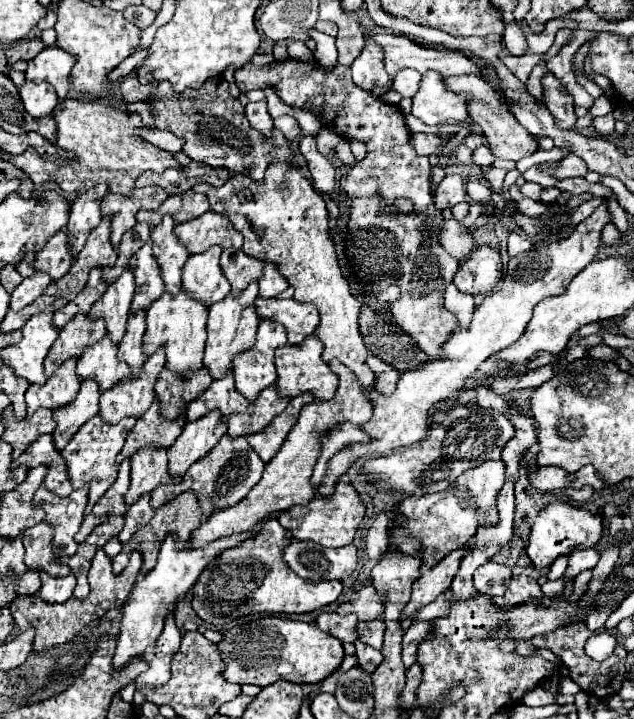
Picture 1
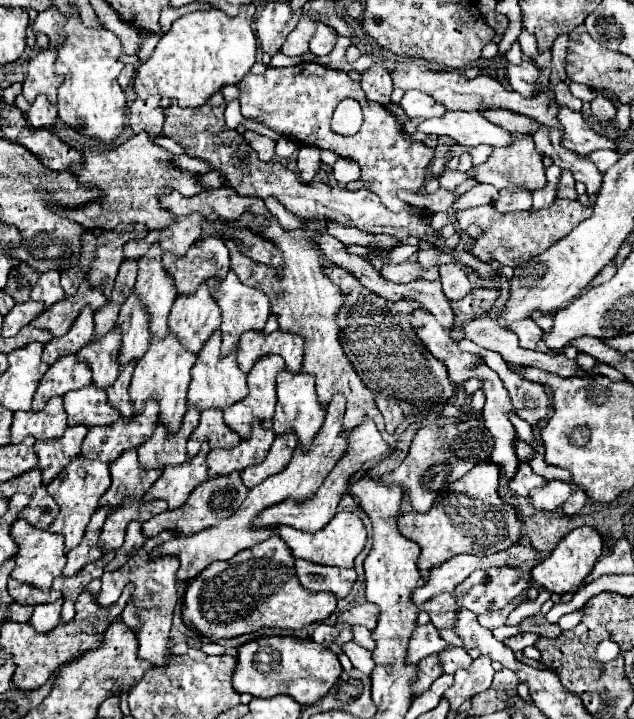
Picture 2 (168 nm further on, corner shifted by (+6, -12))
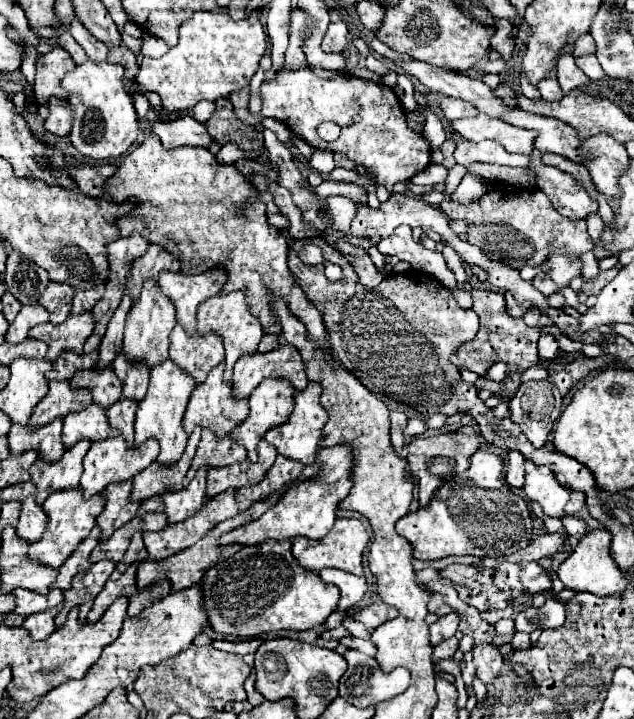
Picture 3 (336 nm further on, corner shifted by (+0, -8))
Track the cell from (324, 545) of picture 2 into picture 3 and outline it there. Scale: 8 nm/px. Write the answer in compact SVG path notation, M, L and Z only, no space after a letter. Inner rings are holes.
M337 518L333 530L321 540L309 540L305 536L293 538L293 556L305 570L317 572L321 568L339 568L351 574L363 574L363 552L369 546L371 536L367 526L359 518Z

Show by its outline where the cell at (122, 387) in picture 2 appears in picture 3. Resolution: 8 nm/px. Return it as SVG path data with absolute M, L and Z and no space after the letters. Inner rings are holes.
M121 398L119 402L115 402L107 408L109 422L113 424L113 428L119 428L119 432L127 440L127 446L133 444L133 436L135 436L135 432L133 432L135 410L137 410L137 402L129 400L129 398Z

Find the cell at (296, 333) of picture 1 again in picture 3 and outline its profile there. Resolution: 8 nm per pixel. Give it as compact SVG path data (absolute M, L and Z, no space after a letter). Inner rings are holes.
M281 344L271 352L251 352L237 360L233 370L233 394L247 398L265 376L289 378L297 390L303 390L309 382L301 354L291 344Z

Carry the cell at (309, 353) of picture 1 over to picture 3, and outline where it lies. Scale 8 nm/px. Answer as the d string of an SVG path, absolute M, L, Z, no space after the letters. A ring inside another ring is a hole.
M309 384L305 390L295 392L293 394L293 402L295 402L293 412L291 412L287 424L271 428L265 434L265 440L269 440L277 448L279 454L283 454L287 458L293 458L293 460L299 460L303 464L313 464L315 462L317 442L321 438L321 428L327 422L327 412L325 412L325 408L321 408L319 396L321 396L321 384Z

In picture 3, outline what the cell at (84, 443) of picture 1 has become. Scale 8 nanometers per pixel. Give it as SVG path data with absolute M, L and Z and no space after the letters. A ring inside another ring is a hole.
M69 488L65 492L53 492L53 496L49 496L43 502L43 508L49 516L47 532L43 534L43 538L39 542L31 544L29 556L39 560L41 564L59 568L71 556L71 552L79 546L79 542L85 540L85 536L89 536L91 528L95 526L95 518L103 510L103 506L105 506L105 500L101 500L101 492L97 496L91 496L91 498L83 498L81 488Z

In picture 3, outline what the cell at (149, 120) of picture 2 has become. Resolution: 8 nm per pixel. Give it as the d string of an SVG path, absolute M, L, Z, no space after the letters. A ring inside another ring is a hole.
M183 116L177 120L155 120L153 122L153 134L159 136L161 144L165 148L177 148L177 146L203 146L209 148L213 142L207 134L205 124L193 120L191 116Z

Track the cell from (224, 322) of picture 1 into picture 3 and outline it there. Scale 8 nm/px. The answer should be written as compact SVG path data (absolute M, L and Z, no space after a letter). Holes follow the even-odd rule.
M221 362L217 368L213 368L213 372L209 372L209 376L205 378L205 384L199 384L195 388L195 392L191 394L191 400L189 400L185 418L183 418L183 426L185 426L187 434L191 434L195 424L199 424L199 426L211 428L217 436L225 436L233 430L233 426L237 426L239 422L243 422L247 418L249 402L237 400L233 396L233 384L223 380L223 368L225 368L225 362Z

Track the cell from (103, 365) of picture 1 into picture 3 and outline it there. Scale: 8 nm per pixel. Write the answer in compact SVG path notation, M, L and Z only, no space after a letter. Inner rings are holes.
M89 404L89 408L83 408L81 412L69 412L63 420L63 444L65 448L73 446L77 440L87 438L91 442L103 440L109 436L115 436L117 430L109 424L105 416L105 408L99 404Z

